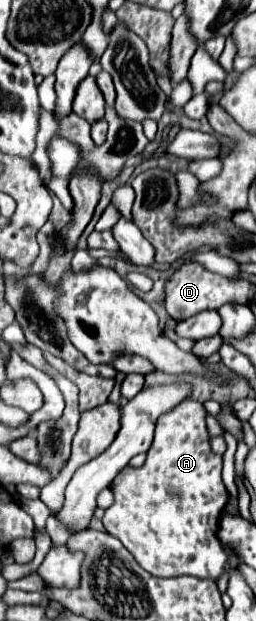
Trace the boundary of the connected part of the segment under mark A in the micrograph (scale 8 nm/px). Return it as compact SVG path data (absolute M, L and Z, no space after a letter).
M192 399L161 415L144 465L126 465L110 485L114 503L102 523L154 577L192 575L218 581L228 561L216 537L228 491L222 483L222 457L210 447L206 415L204 405Z

